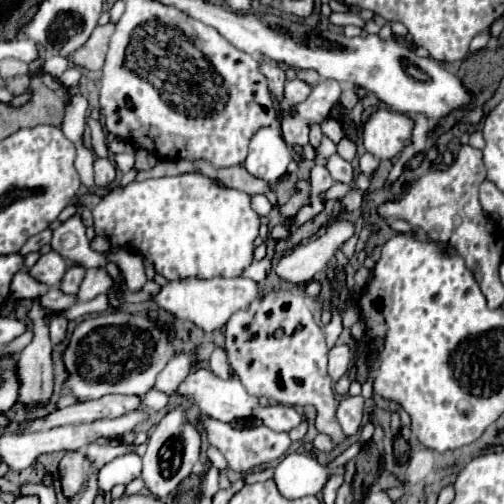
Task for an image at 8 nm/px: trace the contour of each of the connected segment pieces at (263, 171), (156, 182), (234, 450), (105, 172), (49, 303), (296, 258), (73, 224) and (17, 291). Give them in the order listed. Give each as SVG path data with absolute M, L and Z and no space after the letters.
M263 127L253 135L249 143L245 169L263 181L277 183L287 173L287 165L291 159L293 155L281 139L279 129Z
M185 173L185 175L175 175L175 177L161 177L161 179L145 179L141 183L133 181L123 189L113 189L109 195L105 195L105 199L93 209L93 217L95 217L95 231L97 235L109 235L113 243L121 245L121 247L133 247L137 251L141 251L141 255L155 265L155 271L161 273L167 281L171 279L179 279L179 277L201 277L201 279L213 279L213 277L239 277L241 271L251 263L253 259L253 239L259 235L259 215L251 209L251 197L243 191L237 189L221 189L217 187L209 177L203 175L195 175L195 173Z
M201 415L197 419L197 423L203 427L209 443L213 447L217 447L225 459L227 459L227 465L229 469L237 471L237 473L249 473L253 467L259 467L263 463L271 463L271 461L277 461L279 457L283 457L291 445L291 439L287 433L277 433L277 431L271 431L269 427L265 425L257 425L257 427L233 427L229 423L223 423L223 421L217 421L215 417L209 417L209 415Z
M109 159L95 161L95 185L109 187L115 181L115 165Z
M51 287L51 289L41 297L41 305L43 305L43 307L47 307L47 309L59 309L59 311L71 307L75 301L77 301L75 295L65 295L65 293L61 293L61 289L57 289L57 287Z
M337 221L327 227L327 233L315 241L301 243L291 251L285 251L273 265L273 271L287 283L309 283L327 265L335 251L339 251L341 243L353 235L353 231L355 229L351 223Z
M79 215L67 219L53 231L51 247L59 255L63 255L67 261L79 263L87 269L89 267L105 267L105 263L107 263L103 253L97 253L95 249L91 249L89 239L85 237L85 225L81 223Z
M17 271L11 279L11 295L15 299L35 299L41 297L49 287L35 281L27 271Z

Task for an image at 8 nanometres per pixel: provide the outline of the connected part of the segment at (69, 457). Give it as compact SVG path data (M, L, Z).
M77 451L65 453L65 457L59 463L59 477L61 477L63 495L67 499L73 499L81 491L85 477L87 477L87 469L89 467L87 467L85 455L81 455Z

